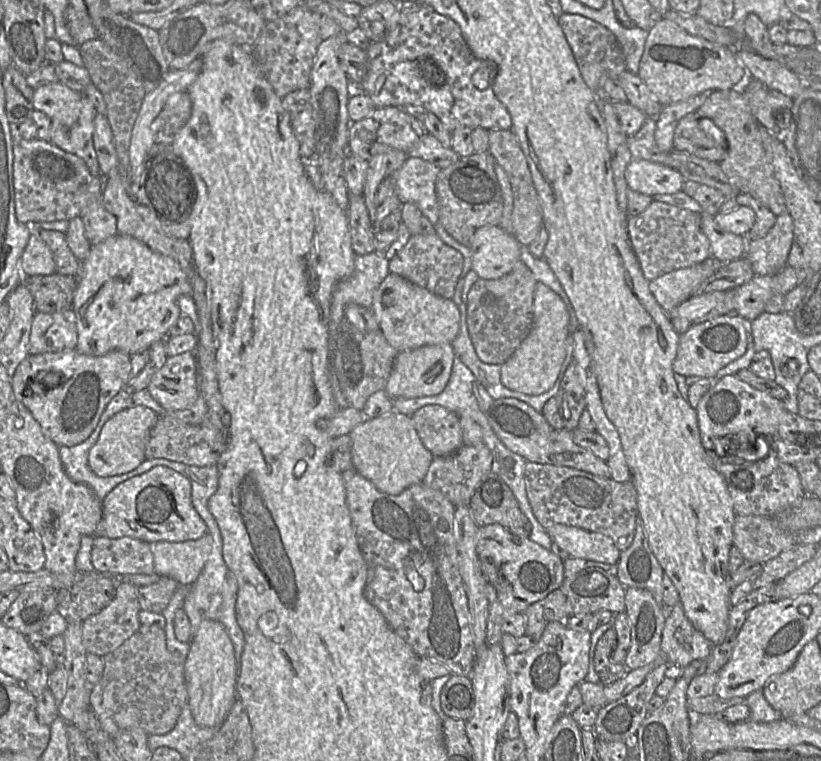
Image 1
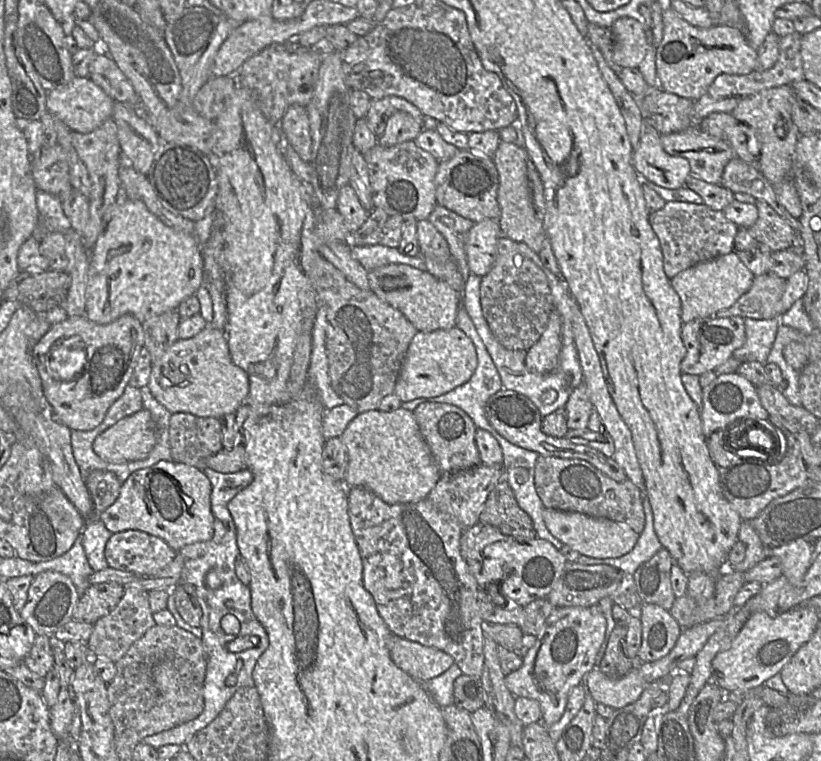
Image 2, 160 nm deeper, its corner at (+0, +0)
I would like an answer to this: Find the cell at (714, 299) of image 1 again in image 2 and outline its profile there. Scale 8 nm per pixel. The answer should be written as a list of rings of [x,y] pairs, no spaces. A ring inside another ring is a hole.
[[[773,274],[756,276],[750,289],[732,306],[717,312],[718,318],[739,316],[752,319],[779,318],[780,300],[784,293],[786,279]]]

